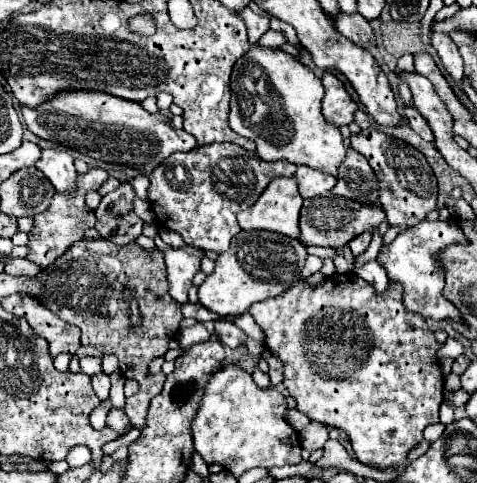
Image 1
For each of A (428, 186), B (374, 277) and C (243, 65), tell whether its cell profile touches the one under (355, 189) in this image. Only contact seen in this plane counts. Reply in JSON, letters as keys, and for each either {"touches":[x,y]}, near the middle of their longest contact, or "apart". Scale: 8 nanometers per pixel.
{"A":{"touches":[369,165]},"B":"apart","C":{"touches":[341,159]}}

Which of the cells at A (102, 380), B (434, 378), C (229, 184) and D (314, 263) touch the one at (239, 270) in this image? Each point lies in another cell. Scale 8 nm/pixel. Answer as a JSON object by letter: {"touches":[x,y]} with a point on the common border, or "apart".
{"A":"apart","B":{"touches":[274,296]},"C":{"touches":[230,241]},"D":{"touches":[302,268]}}

